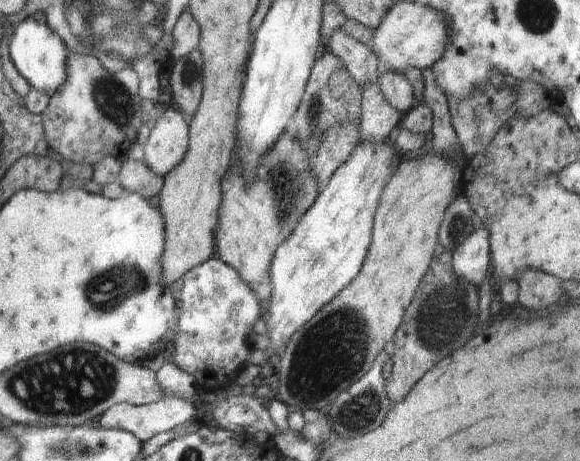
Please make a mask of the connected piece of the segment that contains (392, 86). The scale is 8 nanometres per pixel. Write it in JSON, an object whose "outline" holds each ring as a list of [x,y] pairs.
{"outline":[[[381,73],[378,75],[377,83],[387,104],[396,111],[405,114],[415,107],[416,100],[411,83],[404,77],[403,73]]]}

